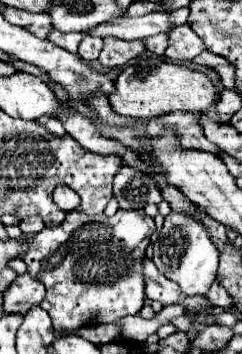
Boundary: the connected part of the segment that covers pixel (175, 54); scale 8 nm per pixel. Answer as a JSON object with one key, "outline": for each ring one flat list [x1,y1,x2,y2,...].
{"outline":[[181,25,169,33,169,47,165,51,165,57,177,59,177,61,191,61,203,49,205,49,205,45,195,35,195,31,189,25]]}

